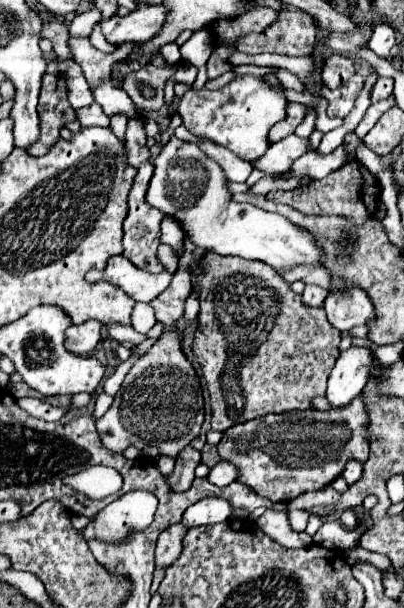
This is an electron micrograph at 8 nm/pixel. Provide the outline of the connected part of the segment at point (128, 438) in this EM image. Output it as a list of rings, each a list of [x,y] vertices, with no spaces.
[[[166,331],[154,345],[132,365],[112,407],[96,421],[100,441],[106,449],[122,453],[134,445],[148,457],[176,457],[192,439],[200,435],[204,423],[204,397],[198,375],[182,351],[184,335]]]

